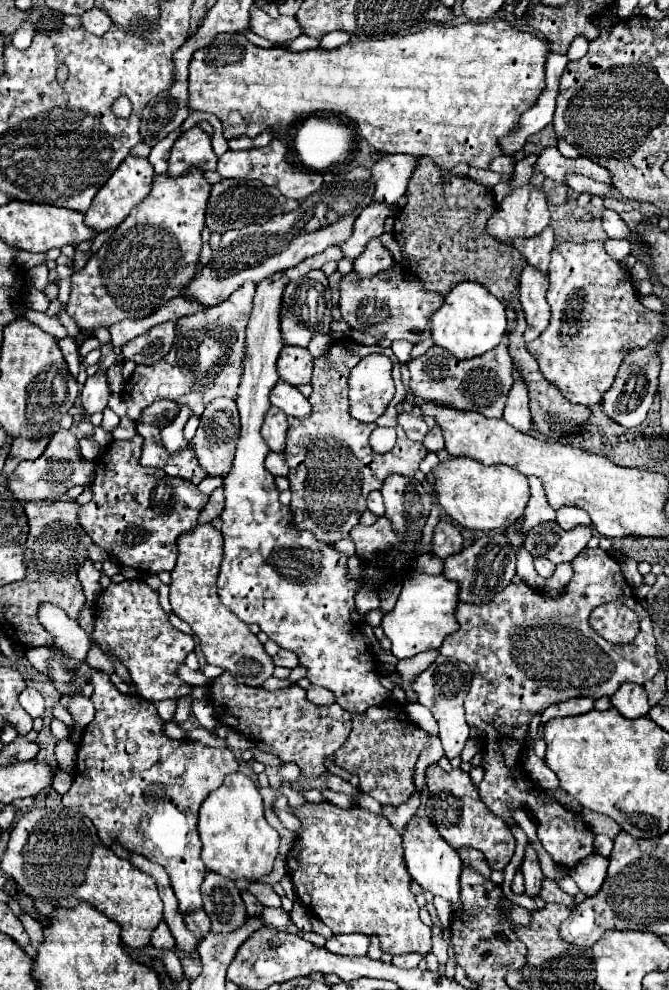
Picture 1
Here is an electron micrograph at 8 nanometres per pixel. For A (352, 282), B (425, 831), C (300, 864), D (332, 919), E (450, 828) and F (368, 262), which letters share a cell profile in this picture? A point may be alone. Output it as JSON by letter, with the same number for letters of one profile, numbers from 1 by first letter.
{"A":1,"B":2,"C":3,"D":3,"E":4,"F":5}

